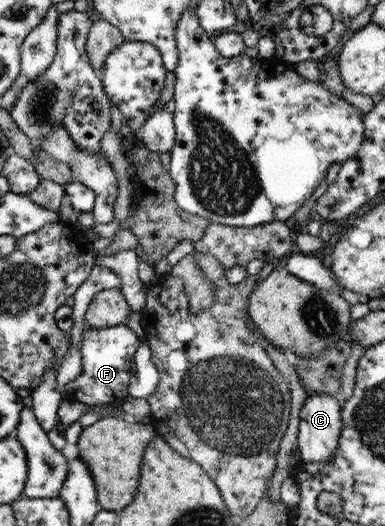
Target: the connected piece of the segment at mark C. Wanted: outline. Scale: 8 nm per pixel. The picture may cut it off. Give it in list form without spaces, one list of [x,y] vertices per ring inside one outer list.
[[[325,393],[310,394],[304,401],[299,418],[297,447],[302,461],[331,465],[333,453],[337,448],[337,441],[343,426],[338,398]]]

